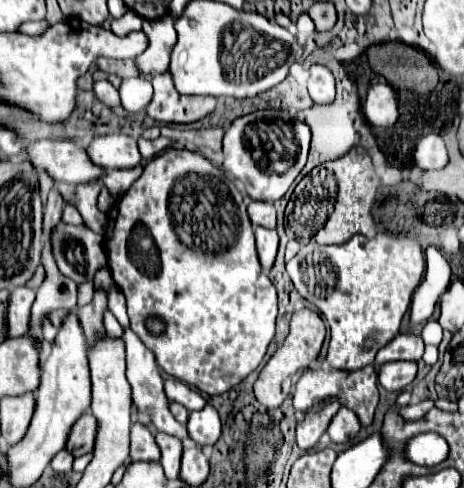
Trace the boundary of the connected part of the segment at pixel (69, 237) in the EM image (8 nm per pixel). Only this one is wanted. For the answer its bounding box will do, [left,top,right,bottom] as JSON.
[50,222,106,282]

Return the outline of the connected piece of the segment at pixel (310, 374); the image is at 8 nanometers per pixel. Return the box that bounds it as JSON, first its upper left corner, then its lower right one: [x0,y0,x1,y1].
[294,366,378,426]

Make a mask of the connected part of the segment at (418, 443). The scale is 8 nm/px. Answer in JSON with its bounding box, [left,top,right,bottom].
[402,432,448,468]

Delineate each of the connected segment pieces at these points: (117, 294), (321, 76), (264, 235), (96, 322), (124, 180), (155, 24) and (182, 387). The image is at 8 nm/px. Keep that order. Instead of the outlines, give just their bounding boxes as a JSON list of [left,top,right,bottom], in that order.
[[107,284,128,328],[308,64,336,104],[256,226,278,272],[76,288,106,344],[104,166,142,200],[136,14,176,76],[164,380,206,410]]

